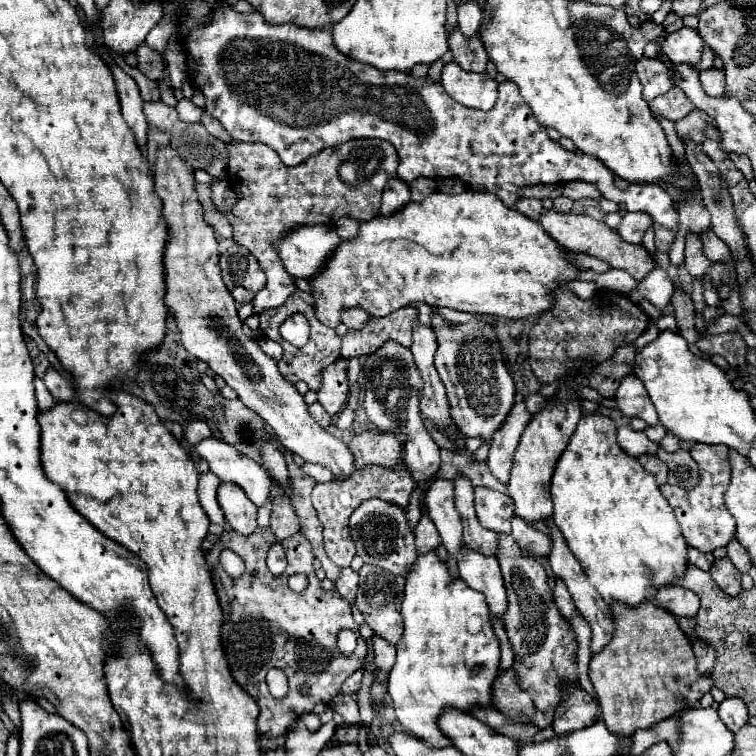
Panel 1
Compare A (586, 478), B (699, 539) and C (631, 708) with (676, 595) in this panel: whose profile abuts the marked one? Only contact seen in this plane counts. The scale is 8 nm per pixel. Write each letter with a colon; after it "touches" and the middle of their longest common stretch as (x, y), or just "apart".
A: touches (662, 588)
B: apart
C: touches (666, 609)

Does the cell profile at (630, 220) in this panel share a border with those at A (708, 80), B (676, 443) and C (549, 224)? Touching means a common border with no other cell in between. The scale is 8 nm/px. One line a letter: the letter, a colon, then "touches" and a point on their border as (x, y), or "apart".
A: apart
B: apart
C: touches (625, 240)

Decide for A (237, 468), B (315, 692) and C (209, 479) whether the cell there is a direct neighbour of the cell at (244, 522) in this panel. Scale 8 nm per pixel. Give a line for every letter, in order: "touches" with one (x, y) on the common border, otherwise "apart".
A: touches (243, 491)
B: touches (243, 534)
C: touches (218, 503)

